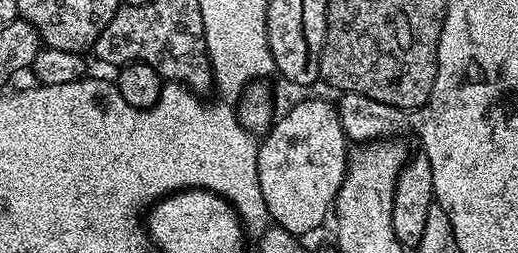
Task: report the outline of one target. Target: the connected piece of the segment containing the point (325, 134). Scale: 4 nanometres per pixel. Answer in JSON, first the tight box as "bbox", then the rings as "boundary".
{"bbox":[257,99,349,237],"boundary":[[[303,99],[295,103],[283,116],[274,120],[270,130],[262,136],[257,153],[257,179],[261,193],[265,196],[265,205],[271,215],[271,223],[283,227],[291,235],[307,237],[323,222],[328,222],[333,211],[335,194],[341,189],[347,172],[349,158],[349,140],[339,120],[339,108],[327,99]]]}

